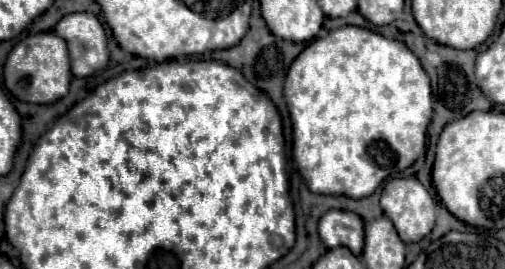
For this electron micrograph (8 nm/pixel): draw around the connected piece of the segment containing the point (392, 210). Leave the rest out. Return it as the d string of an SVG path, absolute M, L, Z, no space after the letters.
M416 177L388 181L384 185L384 191L380 197L380 207L382 207L384 215L388 215L388 219L394 223L394 227L404 243L420 241L422 237L426 237L434 227L436 209L438 209L437 202Z

